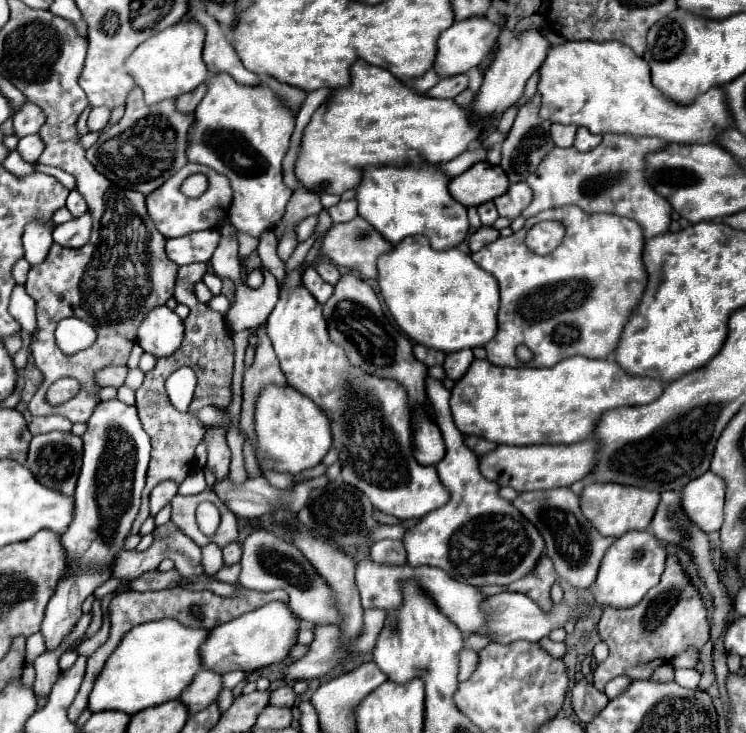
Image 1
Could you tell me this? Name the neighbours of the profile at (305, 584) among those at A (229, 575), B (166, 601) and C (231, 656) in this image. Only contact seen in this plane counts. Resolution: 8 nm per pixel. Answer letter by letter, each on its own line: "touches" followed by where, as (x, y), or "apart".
A: touches (239, 573)
B: touches (267, 591)
C: touches (291, 609)

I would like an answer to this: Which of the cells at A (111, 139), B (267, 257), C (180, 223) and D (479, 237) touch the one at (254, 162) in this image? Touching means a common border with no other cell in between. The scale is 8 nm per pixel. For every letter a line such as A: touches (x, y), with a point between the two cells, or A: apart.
A: touches (187, 138)
B: touches (265, 231)
C: touches (221, 174)
D: apart

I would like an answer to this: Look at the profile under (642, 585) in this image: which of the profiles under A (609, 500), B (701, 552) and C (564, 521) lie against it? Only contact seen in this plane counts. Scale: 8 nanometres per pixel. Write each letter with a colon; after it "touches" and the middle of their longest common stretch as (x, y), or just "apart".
A: touches (631, 530)
B: touches (656, 537)
C: touches (600, 563)

